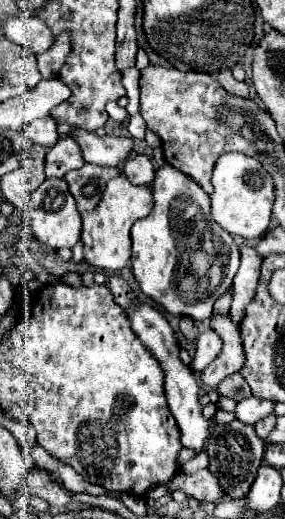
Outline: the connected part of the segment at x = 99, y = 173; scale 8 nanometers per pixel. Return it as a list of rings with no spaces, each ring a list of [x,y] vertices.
[[[86,163],[84,167],[70,171],[64,177],[64,181],[68,183],[70,193],[78,203],[78,211],[84,213],[84,211],[92,211],[98,205],[100,193],[106,189],[106,183],[118,175],[120,169],[116,167],[100,167]]]

